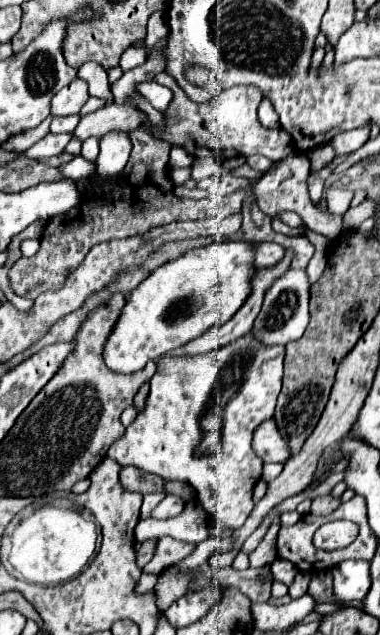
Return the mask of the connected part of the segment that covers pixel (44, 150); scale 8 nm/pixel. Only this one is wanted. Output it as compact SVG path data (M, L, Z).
M61 133L61 135L45 135L43 139L39 139L35 145L31 145L25 151L27 159L43 159L43 157L55 157L61 155L65 151L65 145L71 141L71 133Z

